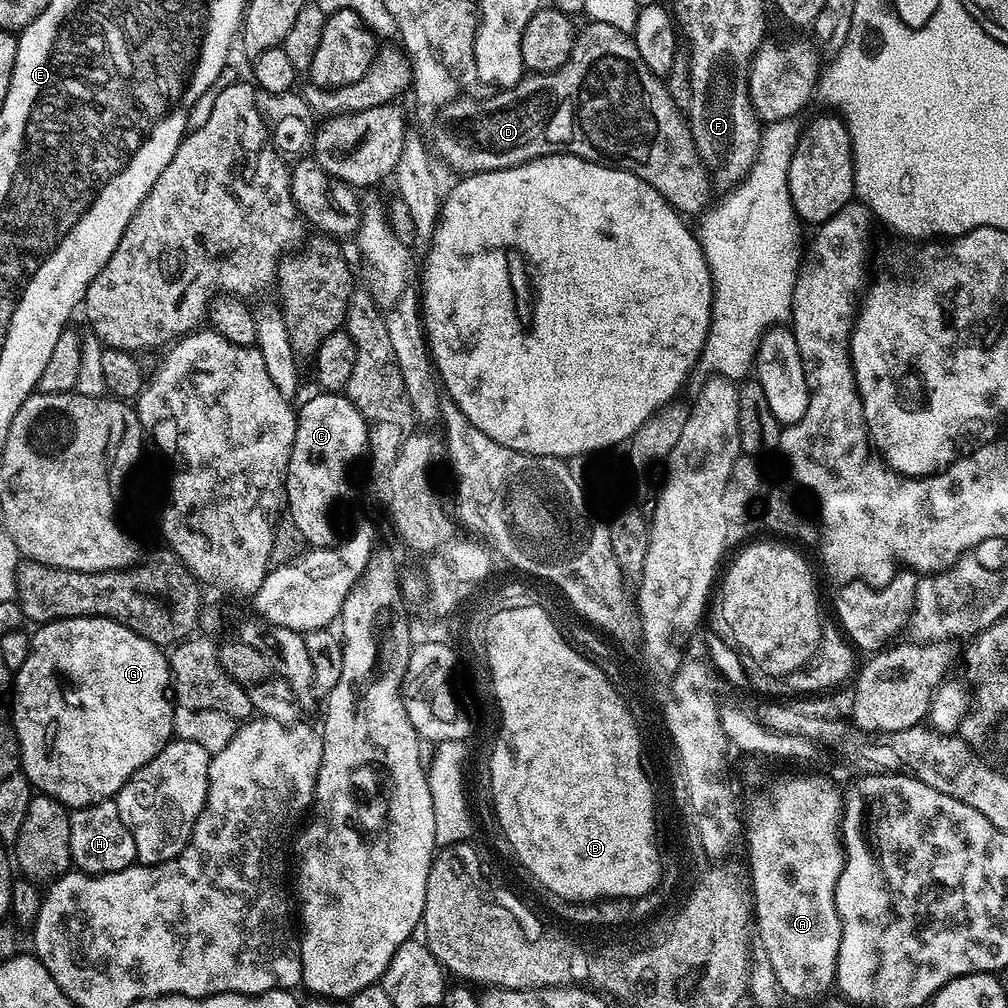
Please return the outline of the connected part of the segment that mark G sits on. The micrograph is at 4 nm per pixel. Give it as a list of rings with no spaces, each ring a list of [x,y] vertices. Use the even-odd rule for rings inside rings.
[[[75,616],[65,620],[51,620],[48,624],[39,625],[35,630],[37,632],[31,633],[30,655],[26,657],[22,670],[14,674],[14,691],[10,709],[10,723],[20,743],[20,768],[37,793],[53,796],[57,802],[69,810],[111,800],[135,772],[142,770],[142,766],[146,766],[146,762],[150,762],[150,758],[157,756],[168,745],[168,741],[173,739],[174,704],[170,699],[169,657],[161,649],[146,642],[146,638],[134,634],[134,630],[105,616]]]

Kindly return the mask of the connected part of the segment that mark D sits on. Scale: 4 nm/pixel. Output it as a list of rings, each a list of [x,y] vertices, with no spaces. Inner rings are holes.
[[[595,22],[585,23],[584,33],[581,31],[576,37],[574,46],[570,50],[570,58],[556,72],[541,72],[539,74],[528,74],[523,77],[512,88],[497,91],[497,96],[492,96],[489,100],[484,100],[480,104],[480,109],[476,109],[476,104],[467,98],[454,100],[447,107],[440,110],[438,119],[435,121],[436,127],[436,148],[445,162],[453,168],[456,174],[471,174],[473,172],[493,172],[503,168],[513,168],[519,164],[525,164],[528,160],[536,160],[539,156],[554,156],[557,154],[567,154],[577,156],[583,160],[593,160],[596,164],[606,164],[614,168],[625,168],[628,172],[634,173],[638,178],[642,178],[654,190],[666,198],[666,202],[672,205],[677,212],[689,214],[696,212],[700,214],[709,207],[708,199],[712,196],[712,180],[708,177],[709,165],[700,157],[696,149],[696,143],[692,137],[692,131],[688,128],[685,113],[675,104],[674,98],[668,92],[668,85],[661,77],[656,76],[642,62],[642,54],[638,54],[635,39],[627,32],[620,32],[609,24],[597,24]]]

